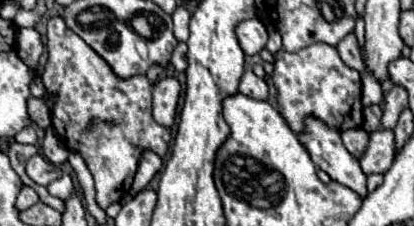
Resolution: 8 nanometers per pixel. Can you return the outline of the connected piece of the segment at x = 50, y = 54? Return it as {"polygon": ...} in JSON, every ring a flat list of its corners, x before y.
{"polygon":[[63,17,47,21,47,61,41,77,47,89,55,93,55,133,65,147,83,155,95,179,95,201,101,209,107,209,129,189,139,155,145,149,161,157,169,149,171,131,155,123,151,115,151,85,143,75,131,79,115,77,111,67,65,25]]}

